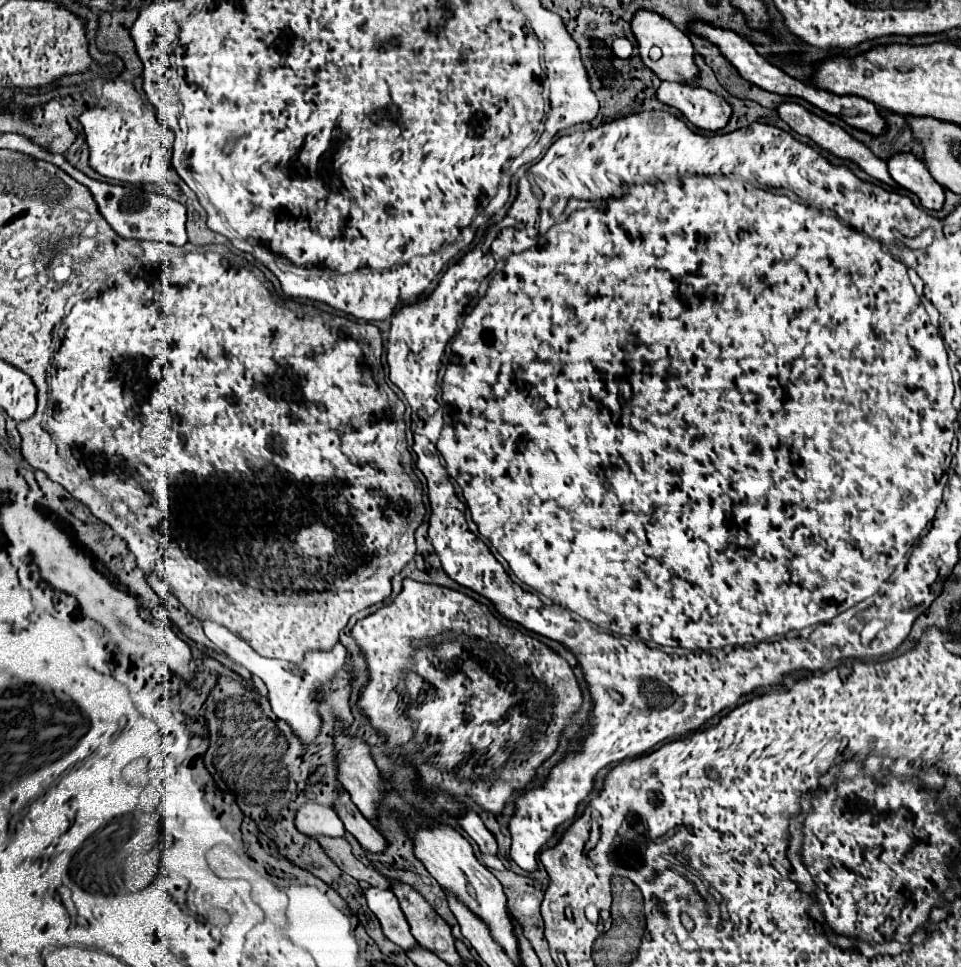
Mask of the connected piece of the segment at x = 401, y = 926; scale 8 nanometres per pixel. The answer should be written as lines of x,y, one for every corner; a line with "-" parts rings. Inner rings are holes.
368,887
368,889
364,889
364,897
366,897
366,903
368,903
370,911
378,917
384,935
392,943
396,943
404,951
418,945
416,939
410,935
408,923
402,915
398,899
394,897
392,891
378,889
378,887

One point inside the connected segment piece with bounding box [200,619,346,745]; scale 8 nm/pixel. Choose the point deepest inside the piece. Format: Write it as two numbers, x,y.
290,687

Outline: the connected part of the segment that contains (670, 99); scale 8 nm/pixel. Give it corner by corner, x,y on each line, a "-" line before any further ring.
662,81
658,89
658,99
678,109
694,127
700,127
706,131
724,129
732,115
732,107
730,103
726,103
722,95
702,87

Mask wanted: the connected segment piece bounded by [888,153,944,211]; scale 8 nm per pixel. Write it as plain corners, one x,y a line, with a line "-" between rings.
900,153
888,161
888,171
898,185
918,195
924,209
940,211
944,205
944,187
930,175
926,165
910,153

